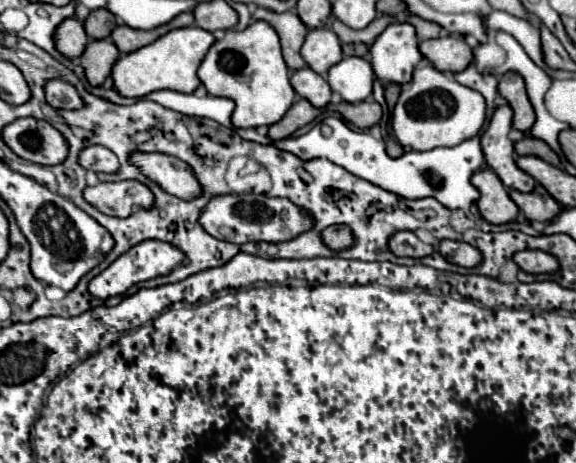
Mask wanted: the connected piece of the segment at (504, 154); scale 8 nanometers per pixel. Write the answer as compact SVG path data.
M501 105L495 109L487 131L481 137L481 147L487 165L499 175L501 183L507 189L517 189L521 193L529 193L535 187L535 179L523 173L515 165L513 141L509 139L513 111L509 105Z

